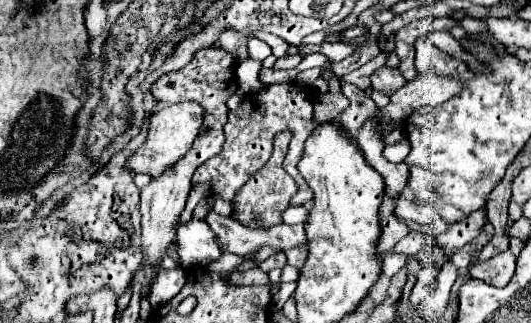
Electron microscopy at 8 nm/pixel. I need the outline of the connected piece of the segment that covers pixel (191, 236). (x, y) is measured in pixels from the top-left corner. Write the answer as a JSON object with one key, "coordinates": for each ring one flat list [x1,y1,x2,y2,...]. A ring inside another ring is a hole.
{"coordinates":[[191,219,187,225,177,227,177,253,181,267,207,267,213,261,219,261,225,253,213,237,213,231,205,221]]}

